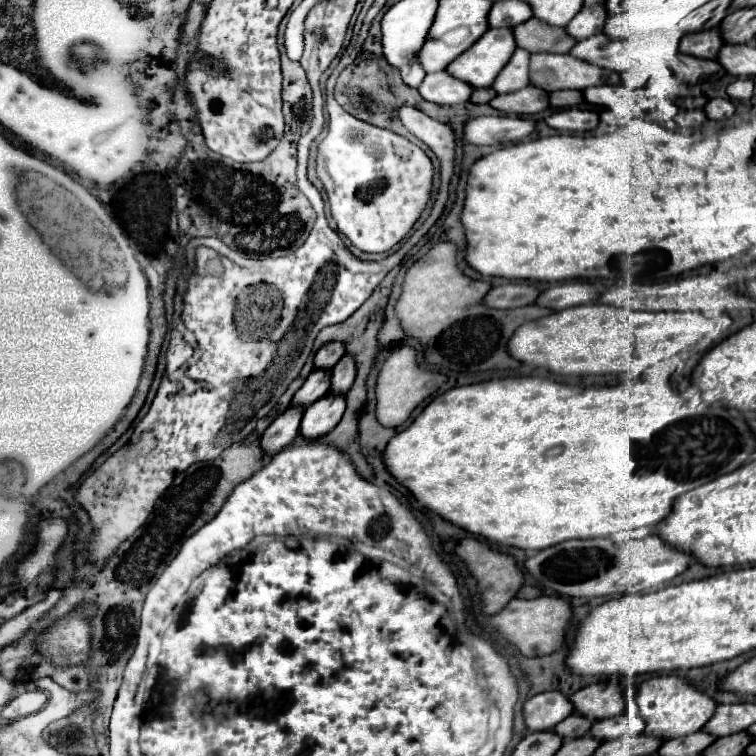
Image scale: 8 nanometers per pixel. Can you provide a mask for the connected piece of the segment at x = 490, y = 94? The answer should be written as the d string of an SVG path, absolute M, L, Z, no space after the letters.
M479 88L479 90L473 90L471 94L471 102L473 104L487 104L491 102L491 98L495 98L495 90L493 88Z

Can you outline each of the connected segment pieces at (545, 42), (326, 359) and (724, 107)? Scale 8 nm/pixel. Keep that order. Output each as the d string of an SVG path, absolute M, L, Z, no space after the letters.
M531 18L513 28L513 36L519 48L527 52L549 52L549 54L567 54L575 40L565 32L565 28L541 24L537 18Z
M329 342L327 346L317 350L313 362L317 370L331 370L341 358L343 358L343 346L335 346L335 342Z
M713 98L705 104L703 110L705 110L709 120L725 120L725 118L733 116L735 104L729 98Z

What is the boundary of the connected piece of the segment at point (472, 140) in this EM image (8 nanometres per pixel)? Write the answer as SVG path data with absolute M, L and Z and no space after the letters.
M481 116L473 118L463 128L463 140L475 146L493 146L519 142L533 132L535 124L521 116Z

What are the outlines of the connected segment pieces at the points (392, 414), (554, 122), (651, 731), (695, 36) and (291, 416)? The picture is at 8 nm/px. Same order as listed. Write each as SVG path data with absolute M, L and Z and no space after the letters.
M403 346L403 348L397 348L385 362L383 362L383 368L379 370L379 376L377 376L377 386L375 386L375 396L377 396L377 408L375 408L375 414L377 414L377 420L381 426L387 426L387 428L397 428L401 426L409 416L411 412L425 400L429 398L431 394L435 394L439 390L439 386L445 382L447 378L443 374L437 374L437 372L429 372L429 370L423 370L417 366L415 362L415 350L409 348L409 346Z
M571 108L571 110L553 112L549 118L545 118L545 122L551 128L561 130L561 132L589 132L589 130L597 128L599 116L593 110Z
M677 676L649 678L641 682L635 690L627 690L627 696L633 698L633 704L637 704L639 714L647 720L645 734L661 738L661 740L689 736L691 732L701 730L703 724L715 712L715 702L709 696L703 696L691 684L687 684L687 680L677 678Z
M703 30L703 32L693 32L681 38L679 42L679 52L695 58L705 58L705 60L715 60L715 54L723 42L719 42L719 30Z
M289 408L273 420L273 424L261 436L261 448L265 454L273 456L281 452L283 446L289 446L295 440L301 414L303 414L303 408Z

